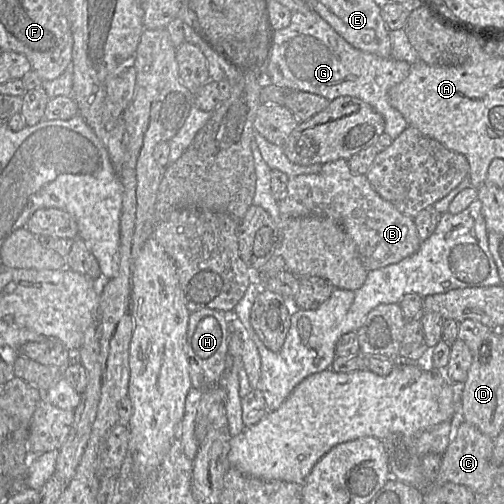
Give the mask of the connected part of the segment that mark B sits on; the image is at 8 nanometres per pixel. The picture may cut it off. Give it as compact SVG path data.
M344 159L323 164L317 174L289 178L285 196L278 201L278 208L282 223L290 218L311 215L330 217L338 222L354 241L359 258L368 271L412 256L422 242L413 218L383 199L366 175L353 174Z

